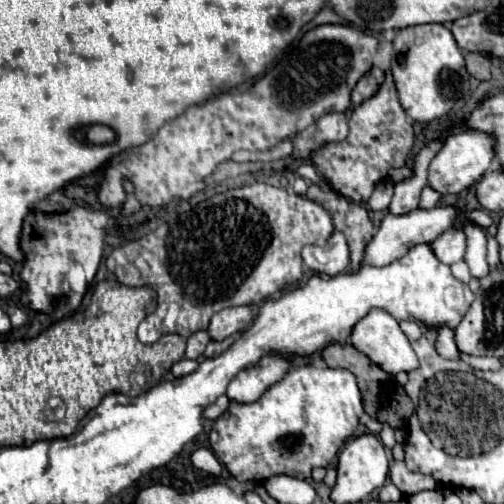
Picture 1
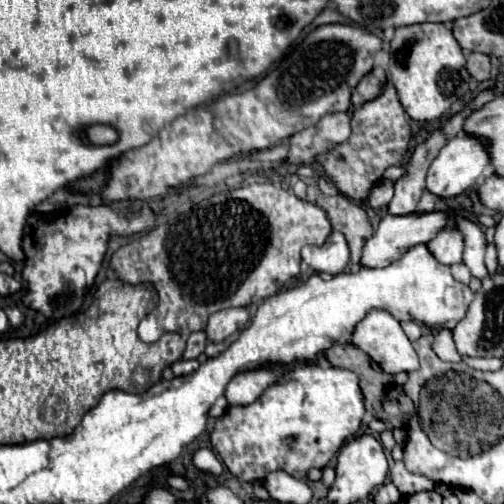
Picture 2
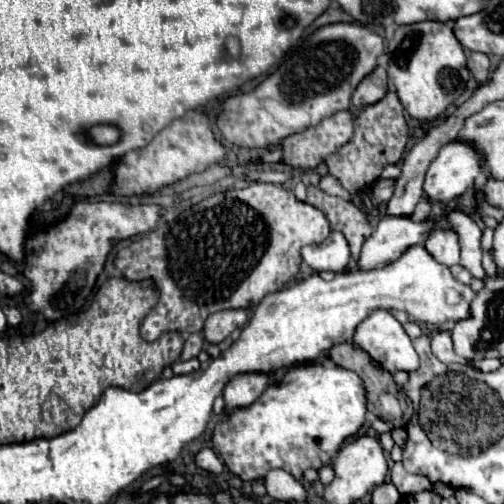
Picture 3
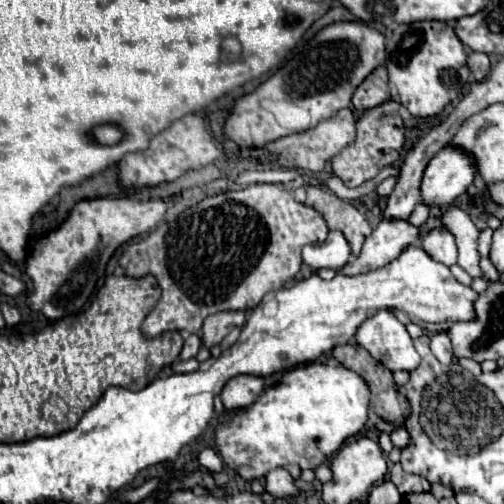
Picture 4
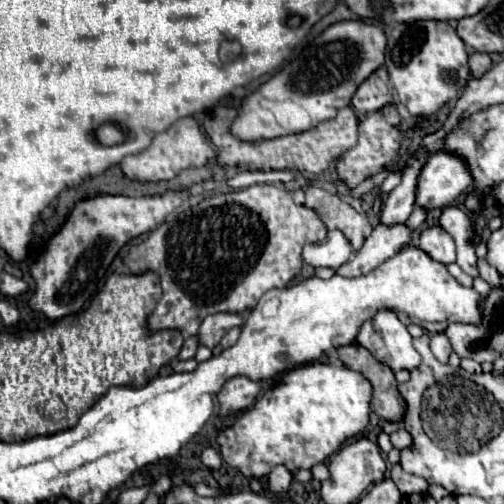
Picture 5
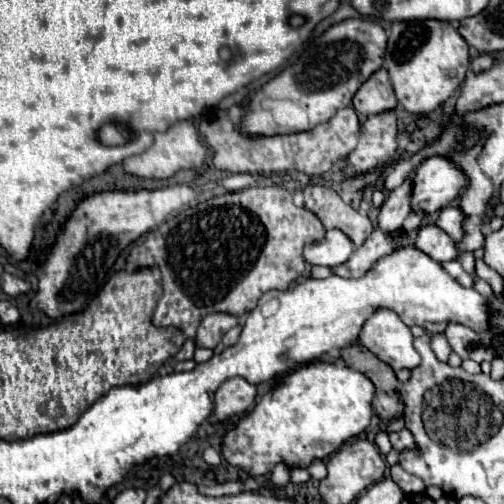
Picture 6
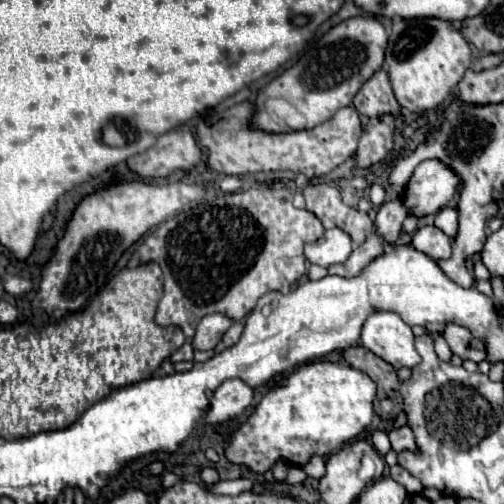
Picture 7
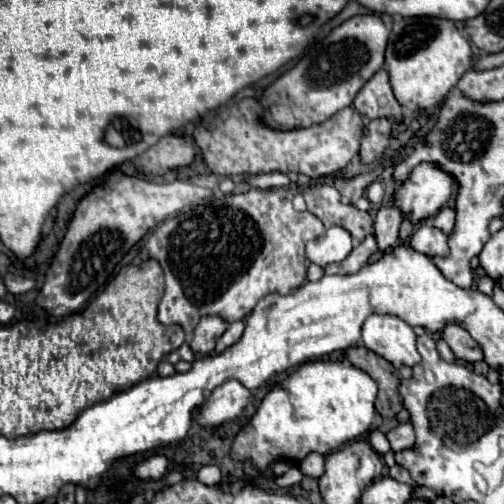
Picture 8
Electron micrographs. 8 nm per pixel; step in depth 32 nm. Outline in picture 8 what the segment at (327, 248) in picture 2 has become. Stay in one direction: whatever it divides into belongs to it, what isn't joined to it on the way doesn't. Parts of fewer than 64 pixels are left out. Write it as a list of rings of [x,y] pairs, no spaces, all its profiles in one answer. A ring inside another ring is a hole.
[[[332,226],[322,236],[306,244],[306,258],[318,266],[324,266],[344,260],[352,248],[352,236],[344,228]]]

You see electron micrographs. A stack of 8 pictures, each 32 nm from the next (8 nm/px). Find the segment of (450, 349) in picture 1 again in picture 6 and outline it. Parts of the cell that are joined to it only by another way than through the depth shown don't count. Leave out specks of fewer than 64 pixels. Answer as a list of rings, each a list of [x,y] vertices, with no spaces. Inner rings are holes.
[[[432,336],[432,350],[434,350],[436,358],[442,360],[442,362],[448,362],[448,356],[452,352],[450,344],[448,344],[448,340],[444,336]]]

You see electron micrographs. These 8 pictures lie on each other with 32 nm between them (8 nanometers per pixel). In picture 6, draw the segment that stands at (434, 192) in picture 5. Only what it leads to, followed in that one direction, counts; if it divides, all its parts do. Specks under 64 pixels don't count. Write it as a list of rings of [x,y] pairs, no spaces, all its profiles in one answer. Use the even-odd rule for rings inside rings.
[[[440,156],[420,162],[412,178],[412,210],[432,214],[446,208],[466,186],[466,176]]]

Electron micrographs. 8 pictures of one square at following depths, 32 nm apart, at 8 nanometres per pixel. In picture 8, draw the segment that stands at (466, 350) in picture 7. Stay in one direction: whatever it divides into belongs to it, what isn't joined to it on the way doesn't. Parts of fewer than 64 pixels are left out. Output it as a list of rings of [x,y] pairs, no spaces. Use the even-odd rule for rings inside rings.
[[[448,324],[442,330],[442,340],[446,340],[446,344],[450,346],[450,350],[464,362],[478,362],[484,358],[484,354],[480,352],[480,346],[472,340],[472,336],[468,336],[468,332],[464,328],[460,328],[458,324]]]

